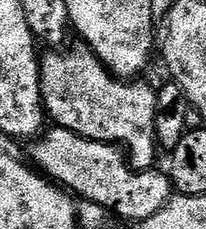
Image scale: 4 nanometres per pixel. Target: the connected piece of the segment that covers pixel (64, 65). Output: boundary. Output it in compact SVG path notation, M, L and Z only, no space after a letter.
M65 48L43 54L42 92L47 116L61 129L69 129L86 139L107 141L110 145L123 147L138 169L153 168L157 164L158 150L157 90L143 85L140 79L124 80L117 77L92 49L81 48Z

